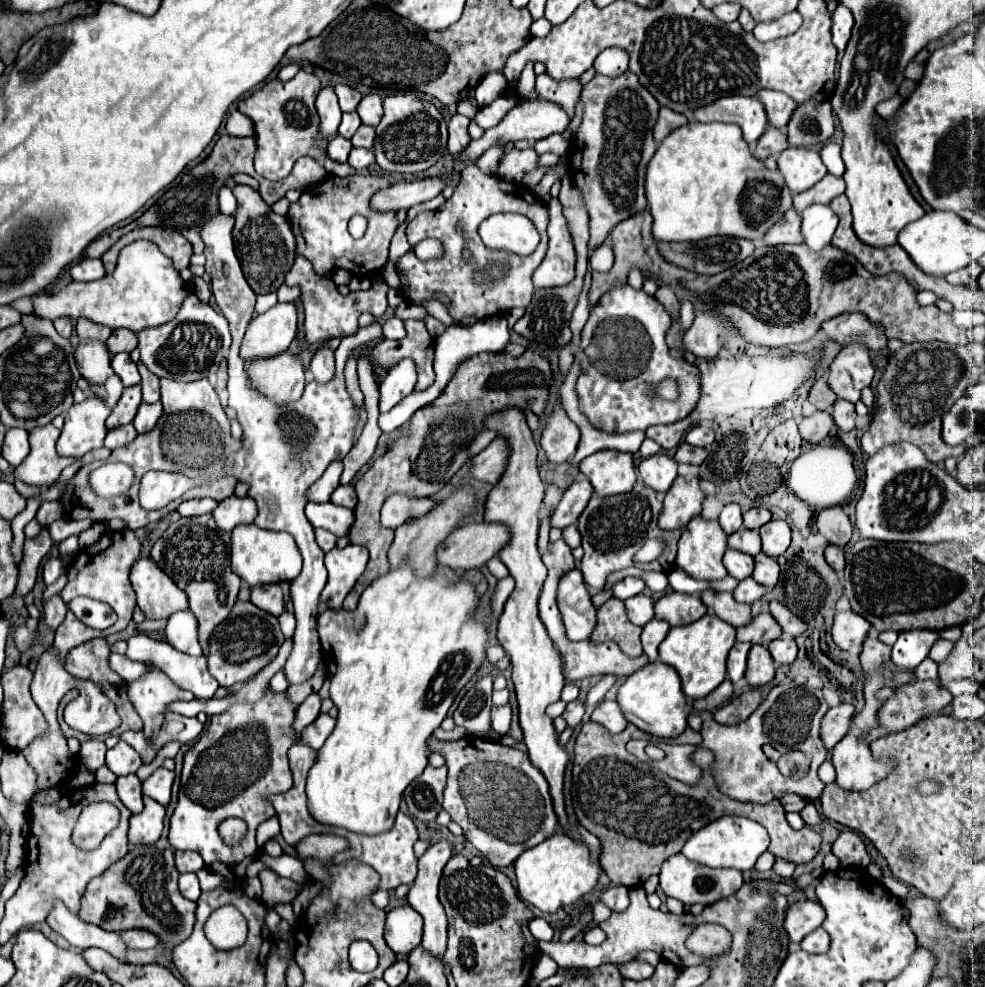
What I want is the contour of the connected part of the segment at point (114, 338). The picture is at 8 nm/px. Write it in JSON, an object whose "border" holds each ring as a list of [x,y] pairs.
{"border":[[[115,329],[115,331],[111,333],[111,337],[107,339],[107,347],[109,347],[111,355],[121,353],[121,351],[131,353],[131,351],[137,347],[137,337],[135,337],[133,331],[127,331],[127,329]]]}

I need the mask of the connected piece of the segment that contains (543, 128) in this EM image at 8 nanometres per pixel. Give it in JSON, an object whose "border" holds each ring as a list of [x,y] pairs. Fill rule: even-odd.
{"border":[[[525,99],[525,101],[521,101],[519,105],[515,105],[515,107],[505,115],[505,119],[503,119],[497,127],[487,129],[487,131],[483,133],[483,137],[471,141],[469,147],[467,147],[467,151],[463,151],[463,155],[459,155],[459,159],[479,159],[481,153],[487,151],[487,149],[489,149],[493,143],[497,143],[497,141],[503,141],[503,143],[507,143],[507,141],[517,141],[517,139],[539,141],[539,139],[545,139],[545,137],[549,137],[549,135],[553,135],[553,133],[563,133],[565,127],[569,125],[569,119],[571,119],[571,117],[567,115],[567,111],[565,111],[561,105],[553,103],[553,101],[547,101],[547,99],[533,99],[533,101],[531,101],[531,99]]]}

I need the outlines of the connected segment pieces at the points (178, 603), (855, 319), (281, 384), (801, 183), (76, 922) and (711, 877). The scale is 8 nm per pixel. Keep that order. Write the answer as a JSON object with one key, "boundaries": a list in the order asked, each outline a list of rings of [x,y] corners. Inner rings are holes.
{"boundaries":[[[[141,557],[131,567],[131,581],[137,593],[137,605],[147,619],[167,619],[187,609],[187,595],[179,589],[149,557]]],[[[843,313],[823,323],[825,335],[837,345],[859,341],[872,351],[887,349],[887,337],[880,325],[873,325],[863,313]]],[[[291,349],[273,357],[251,361],[249,375],[255,387],[279,405],[299,399],[305,387],[303,361],[299,353],[293,353]]],[[[787,147],[777,159],[777,167],[787,181],[787,187],[795,193],[811,189],[827,175],[827,169],[823,167],[819,153],[805,147]]],[[[59,899],[53,901],[53,907],[47,915],[47,925],[55,933],[63,935],[73,947],[99,947],[99,949],[105,949],[107,953],[115,955],[121,961],[125,959],[127,947],[123,947],[123,943],[119,943],[119,933],[109,933],[97,925],[89,925],[89,923],[81,921],[63,903],[59,903]]],[[[679,853],[679,855],[669,857],[663,863],[661,873],[659,873],[659,885],[667,897],[675,897],[685,905],[693,905],[693,903],[711,905],[723,897],[733,895],[741,887],[741,873],[735,869],[711,869],[711,867],[695,863],[695,861],[687,859],[683,853]]]]}

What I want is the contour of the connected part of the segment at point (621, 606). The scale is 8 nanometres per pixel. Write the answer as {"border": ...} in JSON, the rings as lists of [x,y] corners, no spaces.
{"border":[[[611,597],[605,601],[599,611],[597,611],[597,627],[591,635],[593,643],[605,643],[605,641],[615,641],[627,655],[639,657],[643,655],[643,647],[639,641],[641,627],[633,625],[627,619],[625,603]]]}

